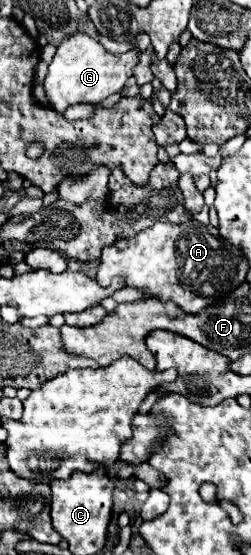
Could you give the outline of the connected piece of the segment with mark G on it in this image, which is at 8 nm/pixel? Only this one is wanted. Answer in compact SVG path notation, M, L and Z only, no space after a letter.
M75 34L71 38L65 38L59 44L59 48L49 64L49 72L43 82L45 98L47 98L49 106L53 110L57 110L59 114L63 114L73 104L81 104L81 102L99 104L107 96L123 90L123 86L125 86L127 78L133 74L133 66L137 62L139 62L139 58L137 58L135 50L121 54L121 56L113 56L91 36Z

